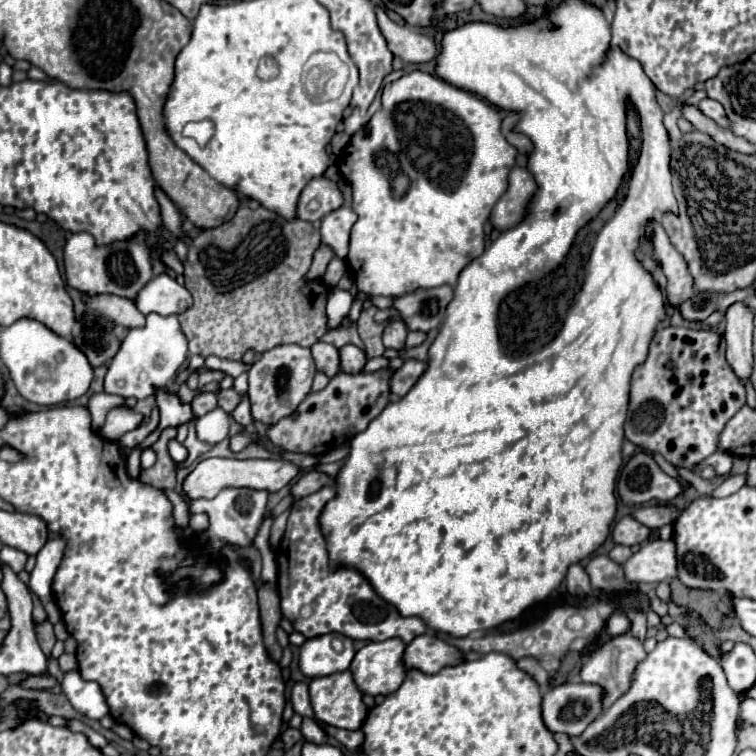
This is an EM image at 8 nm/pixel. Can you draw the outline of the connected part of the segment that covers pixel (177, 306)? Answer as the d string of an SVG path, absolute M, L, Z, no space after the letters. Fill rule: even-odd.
M167 273L151 279L151 283L147 283L147 287L143 287L143 291L137 295L137 307L143 315L181 315L191 307L191 303L191 293Z

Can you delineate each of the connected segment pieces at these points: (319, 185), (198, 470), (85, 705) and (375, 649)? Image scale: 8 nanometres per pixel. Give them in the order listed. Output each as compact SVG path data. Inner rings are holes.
M325 177L313 179L299 197L297 217L303 221L323 219L327 213L339 209L343 205L343 193L335 181Z
M211 457L203 459L195 465L195 469L183 481L183 493L189 499L213 499L225 487L249 487L249 489L265 489L265 491L279 491L285 487L295 475L299 467L289 461L273 461L273 459L225 459L225 457Z
M71 671L63 677L61 691L81 715L87 715L89 719L103 719L109 715L109 707L103 699L103 693L99 691L99 685L85 681L77 671Z
M387 639L383 643L369 643L357 651L351 673L357 687L369 695L391 695L399 689L407 675L403 663L405 643L401 639Z

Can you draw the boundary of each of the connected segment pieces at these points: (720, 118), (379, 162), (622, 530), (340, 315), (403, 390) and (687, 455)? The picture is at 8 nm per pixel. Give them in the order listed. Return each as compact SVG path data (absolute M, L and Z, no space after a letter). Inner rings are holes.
M705 97L705 99L699 103L699 109L701 109L707 117L711 117L713 121L717 121L721 127L729 127L729 125L731 125L731 121L729 121L729 117L727 117L727 113L725 113L725 109L723 109L723 105L721 105L719 101Z
M411 71L411 73L403 75L401 79L387 83L383 87L381 101L383 101L383 107L371 117L371 121L365 127L361 127L351 137L351 143L337 157L339 171L349 179L349 183L353 187L353 209L359 215L355 227L351 229L351 243L349 243L349 255L347 255L347 265L353 273L355 285L361 293L367 293L371 297L379 297L379 295L401 297L401 295L413 293L417 289L431 289L431 287L439 287L445 283L455 285L459 271L463 271L463 267L467 267L467 263L471 263L471 259L479 257L485 249L483 225L489 219L493 205L507 189L507 175L515 165L517 149L503 137L503 133L501 133L501 119L503 117L499 115L499 111L495 107L491 107L485 99L477 97L475 93L459 89L459 87L443 81L437 75L423 73L423 71Z
M627 515L627 517L617 521L611 535L613 535L613 541L619 543L619 545L635 545L635 543L647 541L649 535L651 535L651 529L641 525L637 519Z
M337 287L329 291L329 297L327 297L327 329L329 331L343 325L345 317L349 315L351 303L353 303L353 297L349 291L343 291Z
M407 359L401 369L397 369L391 377L391 391L399 397L407 395L407 391L419 381L419 377L425 373L427 363L421 363L417 359Z
M691 327L657 329L649 347L649 357L641 363L631 379L629 413L625 421L625 439L639 449L655 455L661 453L673 467L695 471L695 467L719 451L719 435L727 421L745 405L745 387L725 361L725 343L721 333Z

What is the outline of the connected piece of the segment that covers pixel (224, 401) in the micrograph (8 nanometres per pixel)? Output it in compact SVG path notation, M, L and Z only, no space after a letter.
M221 389L221 391L217 393L217 403L219 403L219 407L221 407L223 411L227 411L227 413L231 413L231 411L235 409L235 405L239 403L239 399L241 399L241 395L239 395L235 389Z

